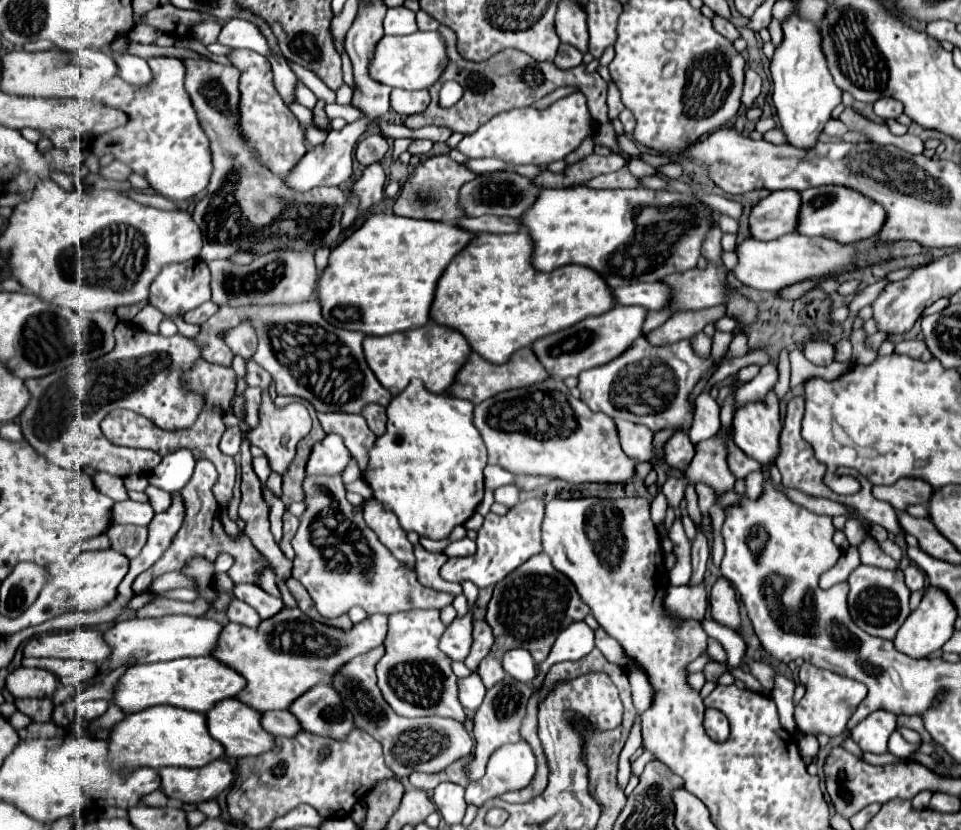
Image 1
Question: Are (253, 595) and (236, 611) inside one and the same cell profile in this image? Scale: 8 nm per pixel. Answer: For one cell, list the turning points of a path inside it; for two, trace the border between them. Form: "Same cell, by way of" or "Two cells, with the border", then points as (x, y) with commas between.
Two cells, with the border (233, 596), (258, 610), (258, 615), (262, 619)

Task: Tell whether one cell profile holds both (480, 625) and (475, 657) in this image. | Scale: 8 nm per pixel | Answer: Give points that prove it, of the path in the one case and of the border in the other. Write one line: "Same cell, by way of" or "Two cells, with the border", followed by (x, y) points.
Same cell, by way of (487, 630)

